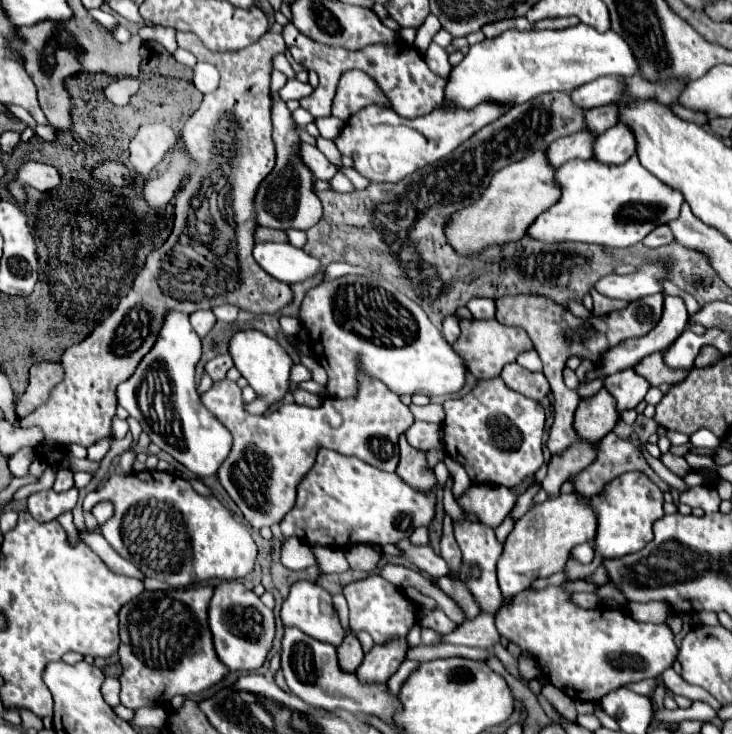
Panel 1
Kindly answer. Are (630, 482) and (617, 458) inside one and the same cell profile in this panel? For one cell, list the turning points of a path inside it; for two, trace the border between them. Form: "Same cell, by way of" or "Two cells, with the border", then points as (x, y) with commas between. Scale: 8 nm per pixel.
Two cells, with the border (589, 498), (592, 495), (601, 493), (604, 485), (609, 483), (609, 480), (620, 477), (624, 473), (634, 471), (645, 473), (663, 492)

